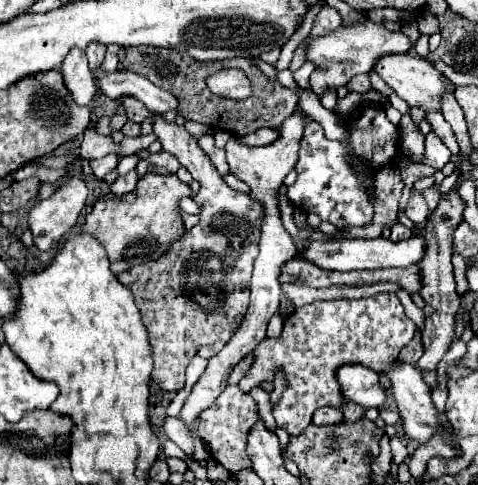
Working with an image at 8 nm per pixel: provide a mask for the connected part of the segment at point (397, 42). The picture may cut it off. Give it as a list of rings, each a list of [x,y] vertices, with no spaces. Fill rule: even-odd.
[[[366,19],[362,23],[354,25],[342,25],[340,29],[316,37],[308,41],[308,61],[314,63],[314,73],[310,77],[310,85],[318,97],[322,97],[326,91],[338,91],[344,87],[358,73],[370,73],[376,61],[388,53],[408,53],[410,39],[402,31],[388,31],[382,23]]]

